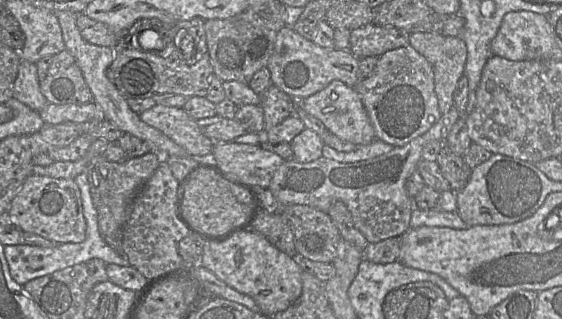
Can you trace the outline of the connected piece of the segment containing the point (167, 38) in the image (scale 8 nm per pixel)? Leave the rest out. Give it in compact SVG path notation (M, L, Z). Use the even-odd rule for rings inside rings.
M195 17L189 21L181 21L191 23L191 27L187 30L180 30L174 35L168 35L164 28L159 28L158 31L158 22L161 21L154 18L139 19L127 31L119 35L119 41L113 48L113 62L106 72L108 79L126 99L145 99L162 95L183 95L187 98L193 96L206 97L209 80L214 75L214 70L207 48L205 20ZM148 27L154 28L155 32L161 35L168 57L162 57L158 52L145 50L141 47L139 35L143 29ZM186 31L196 32L198 36L196 62L194 64L187 64L183 58L183 51L180 52L181 40Z

